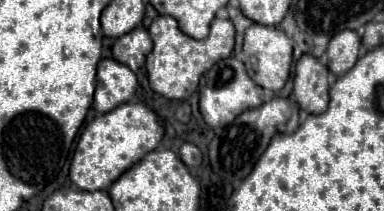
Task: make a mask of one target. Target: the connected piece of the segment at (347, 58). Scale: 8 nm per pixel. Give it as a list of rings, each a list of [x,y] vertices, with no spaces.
[[[338,32],[328,44],[328,68],[336,76],[348,72],[356,64],[362,48],[362,38],[358,32]]]

